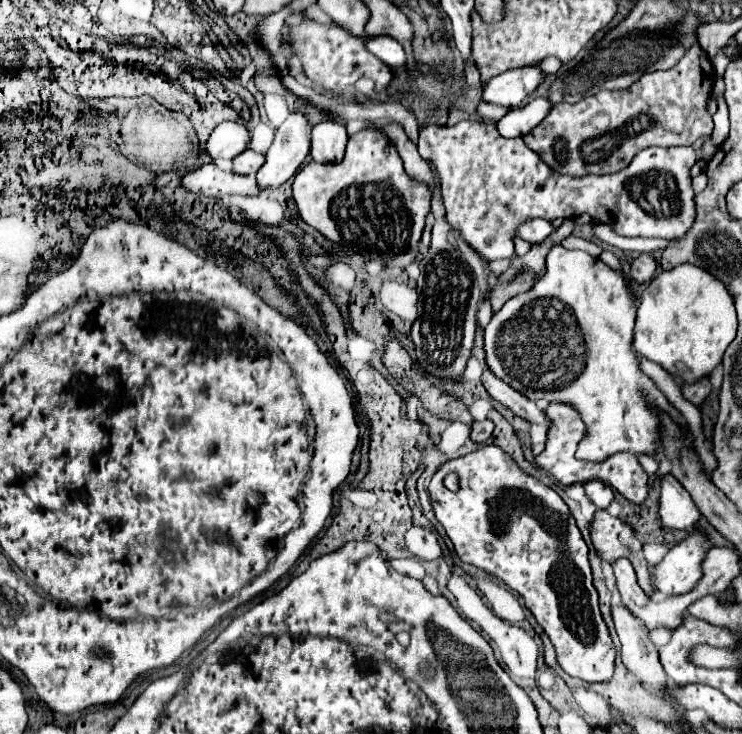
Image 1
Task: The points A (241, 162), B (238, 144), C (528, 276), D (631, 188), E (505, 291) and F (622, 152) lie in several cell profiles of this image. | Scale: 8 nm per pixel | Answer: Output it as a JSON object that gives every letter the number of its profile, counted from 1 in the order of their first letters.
{"A":1,"B":2,"C":3,"D":4,"E":3,"F":5}

